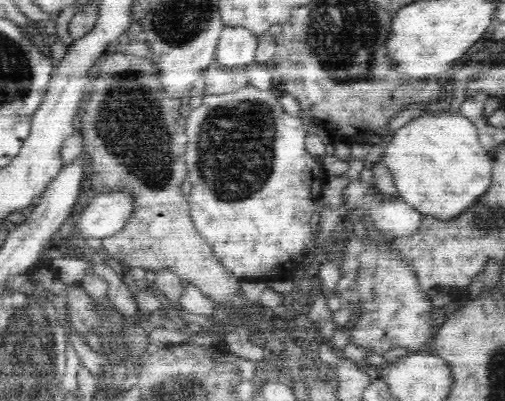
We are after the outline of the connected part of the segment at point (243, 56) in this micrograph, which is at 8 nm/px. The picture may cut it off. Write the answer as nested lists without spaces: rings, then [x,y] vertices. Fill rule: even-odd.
[[[242,26],[223,29],[219,36],[215,62],[223,67],[241,67],[255,58],[259,36]]]

